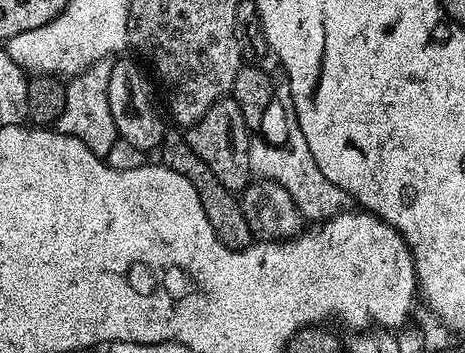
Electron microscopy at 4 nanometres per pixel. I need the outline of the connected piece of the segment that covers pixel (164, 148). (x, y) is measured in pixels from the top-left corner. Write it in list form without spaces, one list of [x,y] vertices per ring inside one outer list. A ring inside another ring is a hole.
[[[166,131],[161,140],[160,163],[175,170],[175,174],[183,174],[183,178],[187,178],[191,186],[195,186],[195,194],[199,194],[199,202],[203,202],[203,214],[207,214],[209,228],[217,235],[219,242],[223,242],[223,246],[228,248],[245,248],[251,242],[251,229],[249,223],[245,221],[245,212],[241,209],[240,199],[234,193],[227,191],[223,182],[219,182],[215,174],[211,174],[211,166],[207,166],[207,162],[203,162],[203,158],[199,158],[199,154],[191,150],[191,146],[185,141],[185,132],[173,131],[177,132]]]

